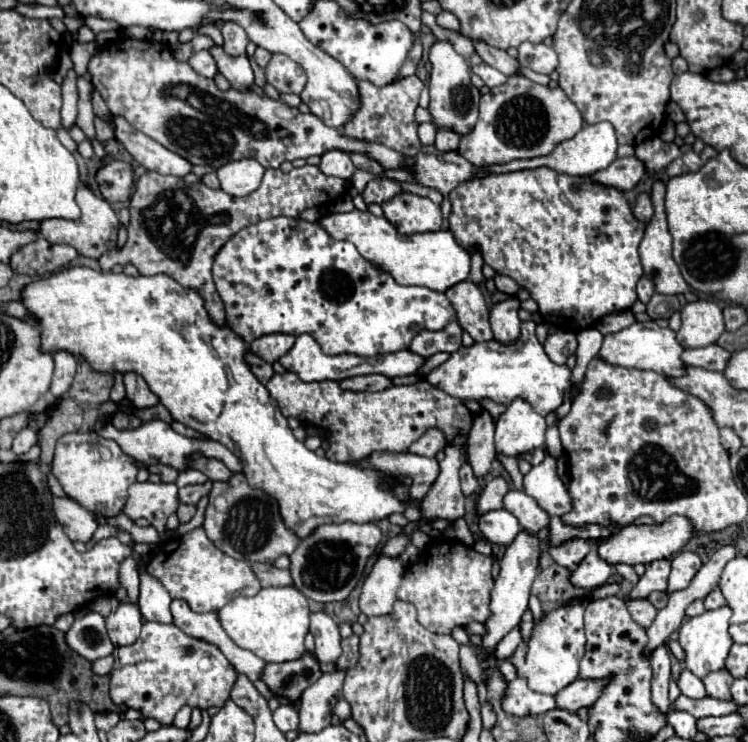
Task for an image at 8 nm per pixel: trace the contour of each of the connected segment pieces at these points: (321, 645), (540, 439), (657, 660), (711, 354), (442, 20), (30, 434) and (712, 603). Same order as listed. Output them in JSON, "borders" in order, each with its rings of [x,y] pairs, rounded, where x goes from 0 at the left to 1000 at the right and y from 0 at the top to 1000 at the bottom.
{"borders":[[[[418,825],[413,849],[421,860],[424,887],[429,892],[448,892],[451,884],[456,884],[456,871],[453,871],[456,857],[453,857],[448,836],[434,825]]],[[[691,536],[664,566],[662,604],[675,615],[694,615],[729,598],[731,569],[707,542]]],[[[884,868],[873,876],[870,900],[873,900],[873,919],[870,919],[873,946],[878,949],[878,954],[884,954],[884,960],[892,962],[897,957],[897,946],[892,941],[892,927],[894,927],[894,916],[897,916],[897,898],[894,898],[894,879],[892,879],[889,868]]],[[[948,464],[940,469],[924,469],[916,472],[916,480],[910,480],[916,485],[916,491],[921,493],[937,493],[943,499],[953,499],[953,501],[969,501],[977,477],[972,469],[964,469],[961,464]]],[[[592,13],[590,19],[584,19],[584,32],[587,32],[590,38],[606,40],[606,43],[614,43],[614,40],[616,40],[616,30],[614,30],[614,24],[611,24],[608,19],[598,16],[598,13]]],[[[31,577],[31,580],[20,588],[15,606],[17,606],[23,615],[25,615],[25,612],[33,612],[47,596],[49,596],[49,582],[47,582],[44,577]]],[[[956,792],[953,798],[948,798],[948,803],[940,811],[943,811],[943,819],[945,822],[956,822],[956,819],[969,817],[969,806],[967,806],[967,801],[964,801],[961,792]]]]}

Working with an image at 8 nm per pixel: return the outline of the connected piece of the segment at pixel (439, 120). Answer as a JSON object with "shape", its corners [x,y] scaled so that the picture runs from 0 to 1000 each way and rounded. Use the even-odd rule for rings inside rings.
{"shape":[[[584,54],[574,65],[574,84],[576,84],[576,105],[574,105],[576,140],[574,140],[574,151],[579,156],[582,173],[598,170],[614,181],[630,178],[632,167],[638,164],[640,121],[630,113],[630,89],[627,89],[624,78],[614,75],[603,57]]]}

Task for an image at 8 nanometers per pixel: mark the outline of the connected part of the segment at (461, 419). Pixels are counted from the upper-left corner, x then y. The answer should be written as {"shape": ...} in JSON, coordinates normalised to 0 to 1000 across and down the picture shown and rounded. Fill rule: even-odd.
{"shape":[[[392,501],[368,504],[357,518],[360,531],[373,542],[378,561],[392,561],[402,571],[434,580],[443,598],[437,606],[440,620],[483,623],[499,609],[544,609],[571,577],[587,577],[598,590],[611,582],[624,585],[632,571],[632,558],[616,544],[616,539],[600,534],[590,523],[563,512],[549,520],[525,520],[509,528],[472,528],[459,526],[453,515],[405,515]]]}

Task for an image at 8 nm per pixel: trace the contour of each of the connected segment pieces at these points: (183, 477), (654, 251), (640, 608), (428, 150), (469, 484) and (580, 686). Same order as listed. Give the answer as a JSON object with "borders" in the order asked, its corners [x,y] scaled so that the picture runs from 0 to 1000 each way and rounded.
{"borders":[[[[250,631],[250,633],[242,633],[239,636],[239,644],[237,644],[237,655],[239,658],[245,658],[245,655],[250,655],[250,652],[274,652],[279,644],[271,639],[271,636],[266,636],[266,633],[258,633],[258,631]]],[[[873,253],[870,270],[873,270],[873,280],[876,288],[870,294],[870,299],[862,307],[862,318],[854,329],[854,345],[857,345],[857,356],[860,356],[860,367],[862,372],[868,372],[876,383],[876,391],[884,396],[913,396],[920,407],[933,404],[933,400],[926,396],[921,383],[916,375],[910,372],[910,364],[905,358],[905,353],[897,345],[897,315],[892,310],[892,296],[889,296],[889,283],[886,283],[886,267],[889,267],[889,253]]],[[[841,806],[838,809],[838,822],[844,825],[846,836],[852,841],[857,841],[860,846],[868,846],[868,841],[873,838],[878,822],[873,819],[873,814],[865,806]]],[[[566,197],[563,205],[555,210],[552,237],[560,248],[587,256],[592,263],[590,284],[592,302],[590,309],[600,309],[600,288],[603,274],[600,259],[622,245],[635,232],[632,221],[627,221],[614,205],[587,205],[582,197]]],[[[622,625],[616,631],[616,660],[622,668],[630,668],[630,666],[638,666],[640,663],[640,650],[630,633],[627,625]]],[[[769,916],[742,935],[742,946],[758,960],[771,960],[798,943],[803,935],[803,922],[809,922],[809,916]]]]}

